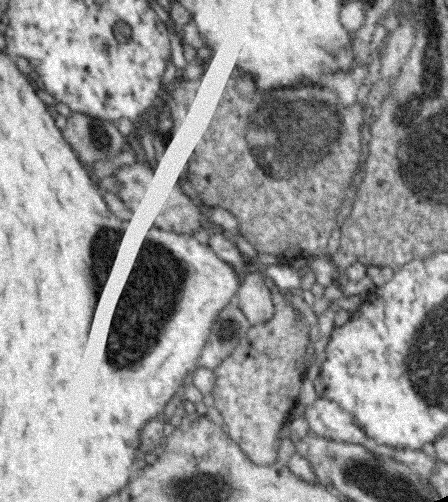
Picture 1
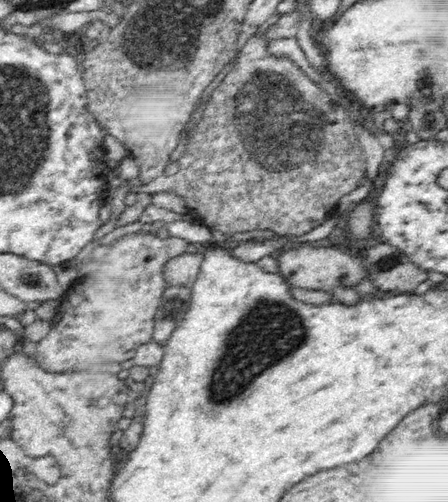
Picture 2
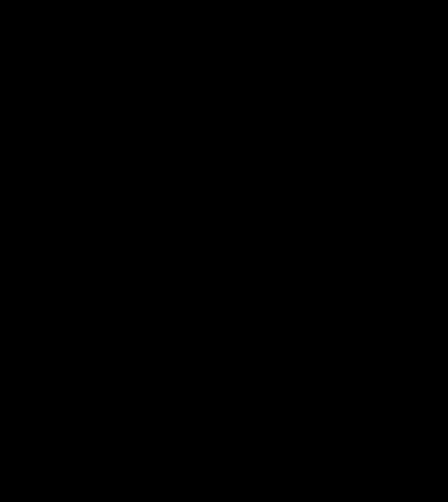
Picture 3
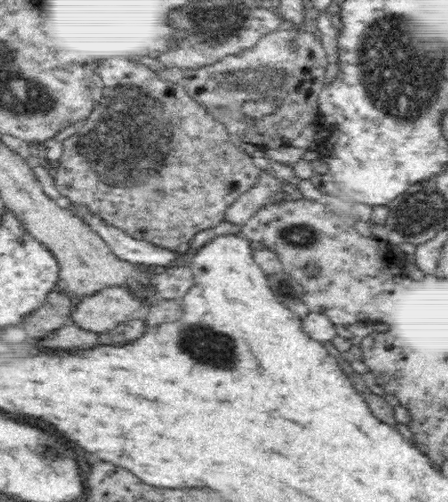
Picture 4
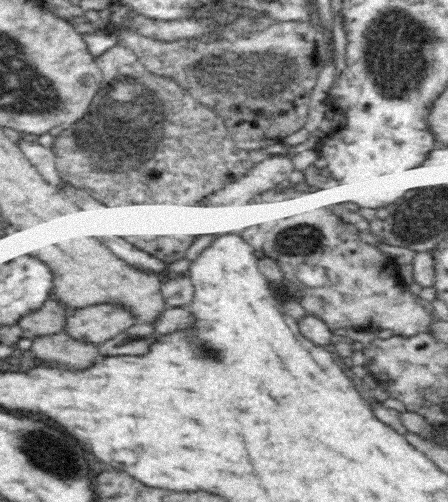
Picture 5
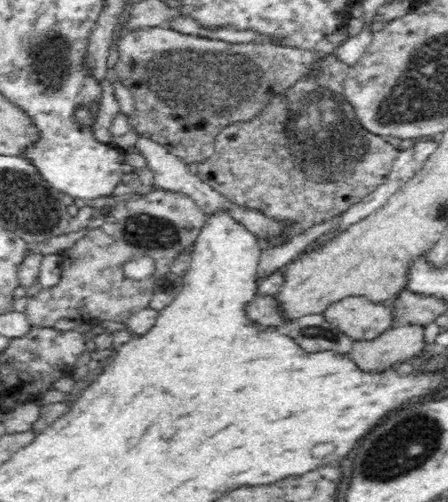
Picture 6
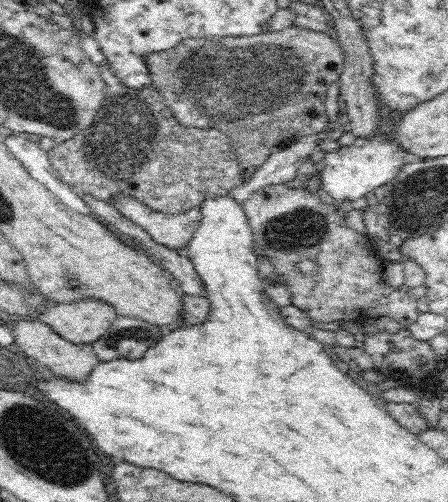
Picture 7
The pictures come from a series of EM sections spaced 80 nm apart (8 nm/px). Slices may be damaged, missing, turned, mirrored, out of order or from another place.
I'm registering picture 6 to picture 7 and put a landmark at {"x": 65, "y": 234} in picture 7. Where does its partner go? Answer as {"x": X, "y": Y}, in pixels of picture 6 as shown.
{"x": 382, "y": 234}

